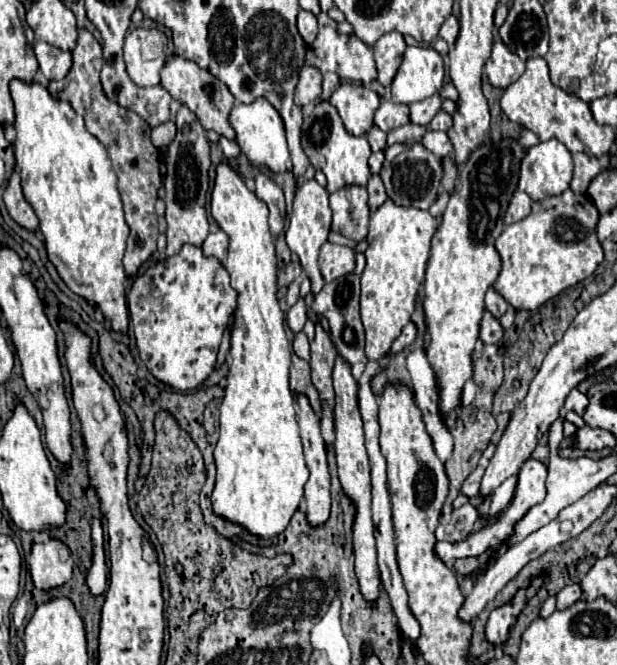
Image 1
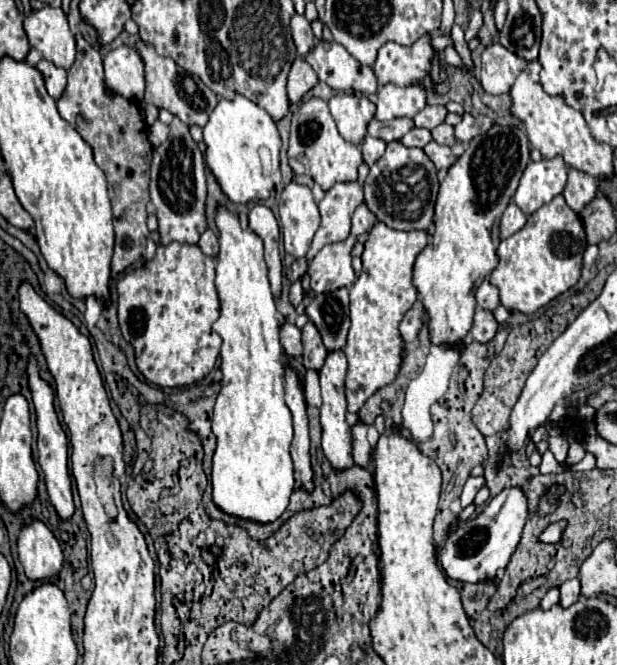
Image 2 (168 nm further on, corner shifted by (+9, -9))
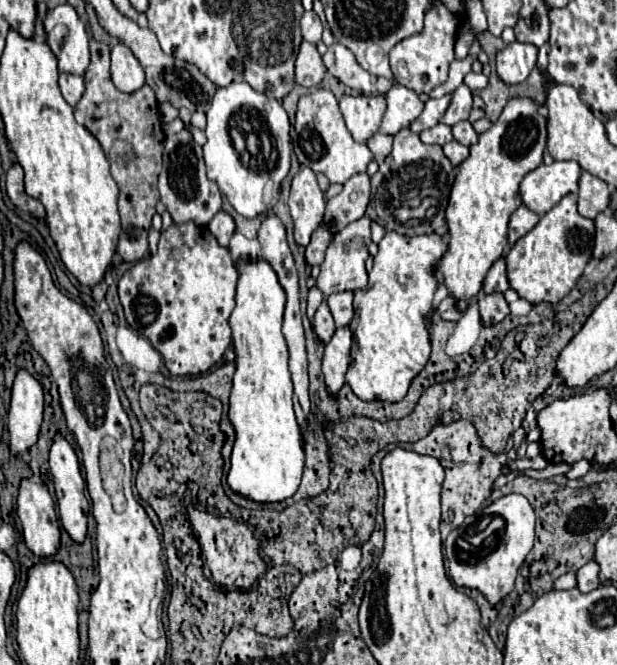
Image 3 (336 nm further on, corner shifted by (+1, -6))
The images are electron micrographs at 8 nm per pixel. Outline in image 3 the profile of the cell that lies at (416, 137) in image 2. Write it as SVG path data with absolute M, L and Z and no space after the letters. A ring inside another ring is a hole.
M438 123L438 125L422 131L420 133L420 139L422 139L422 143L438 143L438 145L444 145L444 143L452 141L454 137L452 137L452 129L448 125Z

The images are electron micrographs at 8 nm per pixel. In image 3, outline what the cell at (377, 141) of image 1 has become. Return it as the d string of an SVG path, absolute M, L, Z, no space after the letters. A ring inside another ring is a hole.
M380 131L374 137L368 139L368 147L374 153L374 159L378 163L382 163L390 155L390 151L392 151L392 139L394 139L392 135L386 135L386 133L380 133Z

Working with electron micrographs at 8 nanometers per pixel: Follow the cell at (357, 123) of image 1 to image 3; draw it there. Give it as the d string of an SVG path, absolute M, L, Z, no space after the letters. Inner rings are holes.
M344 95L340 99L340 111L354 141L366 143L380 129L380 121L386 111L386 101L384 97Z

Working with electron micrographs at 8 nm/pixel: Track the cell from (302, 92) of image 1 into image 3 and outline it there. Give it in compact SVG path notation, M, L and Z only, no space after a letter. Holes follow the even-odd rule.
M302 41L302 47L296 57L296 83L302 87L318 87L326 75L326 67L322 63L316 45Z

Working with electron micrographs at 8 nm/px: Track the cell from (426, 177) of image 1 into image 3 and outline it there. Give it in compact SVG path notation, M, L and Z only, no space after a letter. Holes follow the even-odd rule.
M402 129L394 135L392 153L386 157L386 161L380 165L380 169L372 177L372 195L370 195L366 215L378 225L382 225L386 231L394 229L400 235L422 235L422 233L438 233L438 231L442 231L444 235L448 229L440 229L440 227L446 225L444 211L448 205L452 183L454 183L454 167L448 161L448 157L442 153L442 147L426 145L420 141L416 133L412 133L410 129Z

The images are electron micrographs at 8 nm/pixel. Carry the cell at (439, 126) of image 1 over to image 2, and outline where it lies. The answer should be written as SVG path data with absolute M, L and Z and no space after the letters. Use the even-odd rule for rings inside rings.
M440 124L432 130L432 138L438 142L438 144L446 144L446 146L454 146L456 144L456 138L454 138L454 128L448 126L448 124Z

